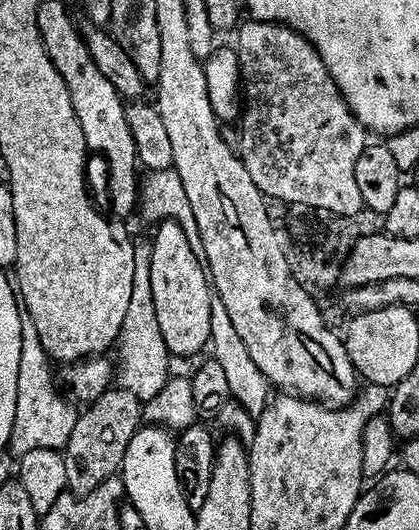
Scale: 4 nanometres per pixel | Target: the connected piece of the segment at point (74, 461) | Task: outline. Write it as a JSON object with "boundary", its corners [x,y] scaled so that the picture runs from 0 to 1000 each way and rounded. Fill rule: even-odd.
{"boundary":[[[267,730],[251,745],[241,745],[241,753],[215,758],[212,768],[191,777],[184,806],[174,806],[174,828],[165,828],[150,855],[160,919],[181,938],[232,926],[232,919],[291,887],[298,851],[308,851],[317,821],[327,821],[341,802],[341,772],[344,758],[332,757],[327,745]]]}

